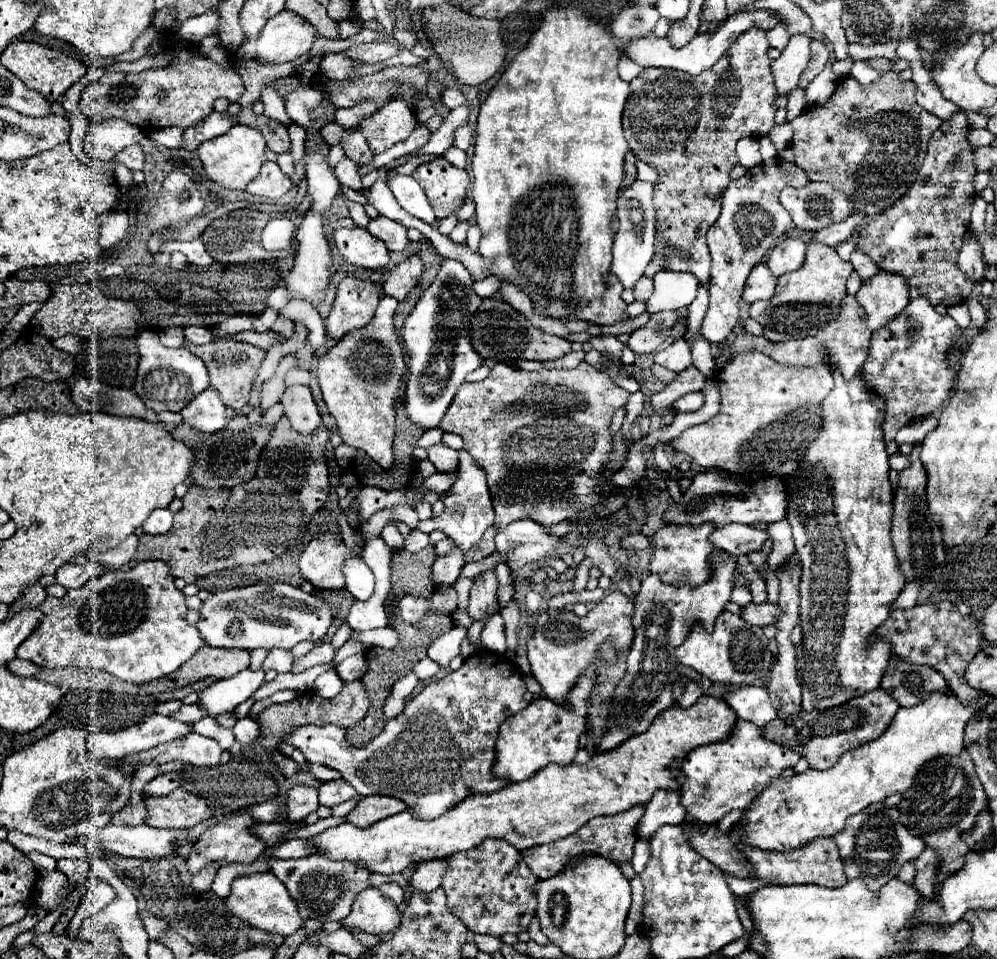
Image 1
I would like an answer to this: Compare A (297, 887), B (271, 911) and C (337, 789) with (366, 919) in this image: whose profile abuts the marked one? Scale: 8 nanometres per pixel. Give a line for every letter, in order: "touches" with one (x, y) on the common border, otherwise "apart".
A: touches (352, 903)
B: apart
C: apart

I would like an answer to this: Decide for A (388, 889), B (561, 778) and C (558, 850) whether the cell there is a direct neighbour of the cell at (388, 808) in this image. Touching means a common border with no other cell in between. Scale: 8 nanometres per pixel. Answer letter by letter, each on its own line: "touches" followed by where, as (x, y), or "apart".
A: apart
B: touches (376, 821)
C: apart

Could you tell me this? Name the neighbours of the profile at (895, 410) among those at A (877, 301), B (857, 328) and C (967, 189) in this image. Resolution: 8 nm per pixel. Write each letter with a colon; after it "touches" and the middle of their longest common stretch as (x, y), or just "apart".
A: touches (892, 317)
B: touches (867, 351)
C: touches (925, 297)

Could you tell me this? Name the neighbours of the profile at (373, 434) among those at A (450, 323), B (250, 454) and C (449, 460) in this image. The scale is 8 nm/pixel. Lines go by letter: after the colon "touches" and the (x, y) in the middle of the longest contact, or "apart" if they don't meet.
A: touches (405, 357)
B: apart
C: apart

